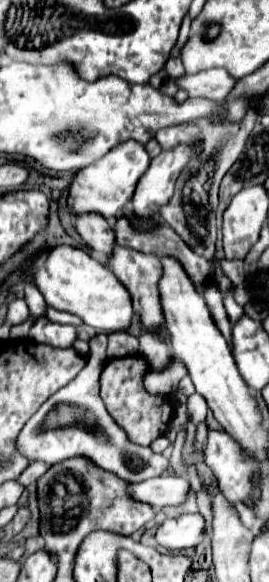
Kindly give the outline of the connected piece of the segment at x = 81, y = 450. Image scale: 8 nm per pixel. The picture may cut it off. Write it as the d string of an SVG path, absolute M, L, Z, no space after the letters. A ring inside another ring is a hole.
M96 334L94 338L90 338L88 344L90 344L88 366L84 366L84 370L68 386L60 388L54 396L50 396L40 406L40 410L26 422L24 430L20 430L20 434L16 438L16 450L20 450L20 454L24 454L28 458L28 462L48 462L48 464L54 464L54 462L60 462L60 460L66 460L72 456L86 456L86 458L94 460L98 466L102 466L104 470L114 472L116 476L120 476L128 482L142 482L144 478L156 478L160 474L170 472L170 468L172 468L170 458L166 458L164 454L156 454L150 448L128 442L126 434L116 426L112 416L106 412L106 408L100 400L100 394L98 394L100 372L108 360L106 334ZM62 406L84 410L84 416L78 422L72 422L68 426L44 430L46 416Z

